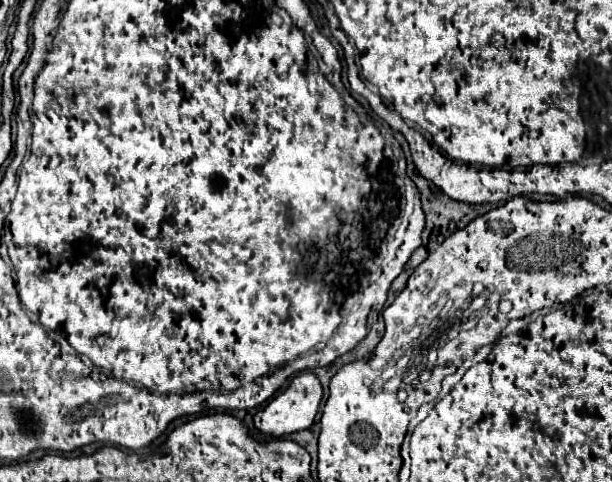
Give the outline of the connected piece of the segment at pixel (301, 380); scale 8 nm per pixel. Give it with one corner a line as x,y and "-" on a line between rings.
313,372
299,374
291,380
291,384
285,392
275,396
263,410
259,410
255,414
255,426
263,434
269,434
269,436
285,436
285,434
291,434
291,432
305,430
313,424
317,410
319,410
319,404
321,404
321,398
323,398
323,388
321,388
317,374
313,374

